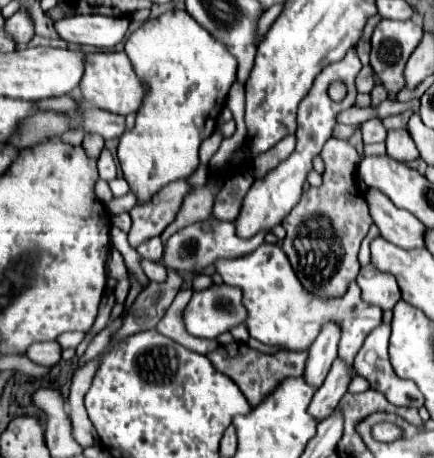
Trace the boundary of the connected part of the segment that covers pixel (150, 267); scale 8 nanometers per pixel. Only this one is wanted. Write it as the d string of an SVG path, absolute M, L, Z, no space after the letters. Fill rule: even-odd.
M141 259L141 269L149 277L149 281L165 281L165 277L167 277L165 267L161 263L157 263L157 261Z

